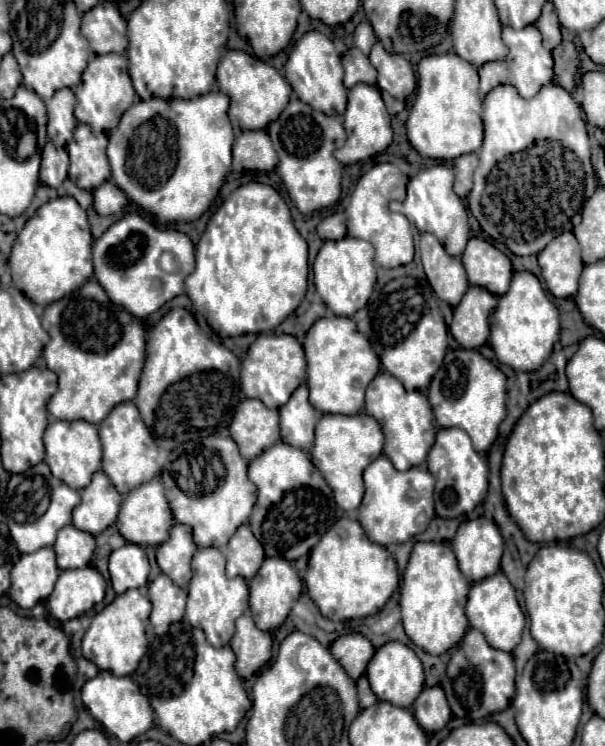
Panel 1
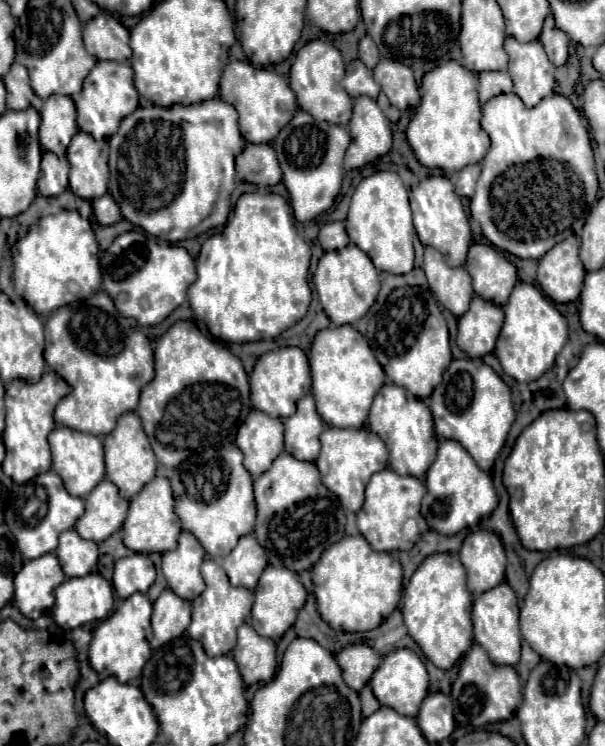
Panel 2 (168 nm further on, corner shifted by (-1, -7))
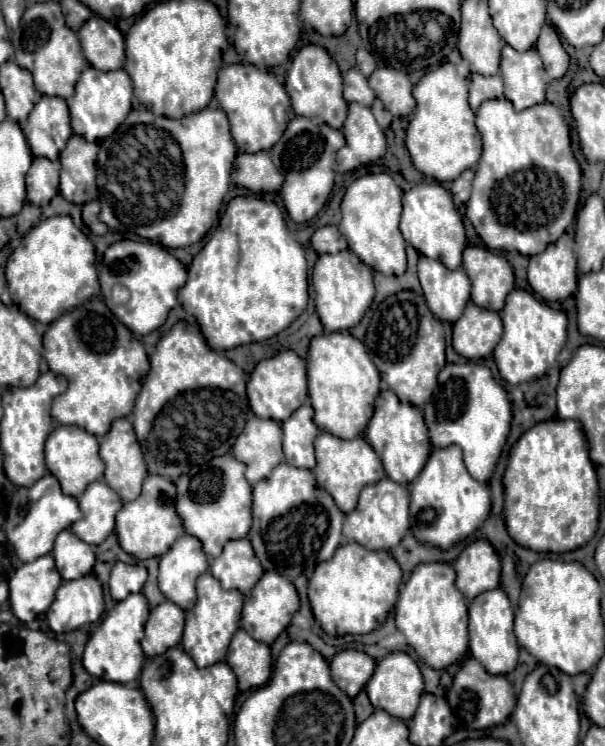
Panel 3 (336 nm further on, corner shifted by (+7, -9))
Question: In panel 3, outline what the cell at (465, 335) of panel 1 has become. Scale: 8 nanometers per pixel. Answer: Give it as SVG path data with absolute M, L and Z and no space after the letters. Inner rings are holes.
M470 301L462 317L454 323L452 345L458 355L478 361L492 353L500 337L502 337L500 315L496 311L480 309Z

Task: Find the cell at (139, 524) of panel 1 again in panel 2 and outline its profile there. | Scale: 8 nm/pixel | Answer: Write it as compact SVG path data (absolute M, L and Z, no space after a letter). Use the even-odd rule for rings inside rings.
M156 477L152 483L148 483L148 487L144 487L144 491L140 491L140 495L130 501L128 515L122 525L124 545L136 553L164 553L176 547L180 531L182 527L178 515L174 513L174 497L170 483L164 477Z

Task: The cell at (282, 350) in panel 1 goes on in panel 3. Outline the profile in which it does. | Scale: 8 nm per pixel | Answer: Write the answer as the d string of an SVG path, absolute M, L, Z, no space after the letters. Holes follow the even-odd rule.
M282 351L256 365L248 379L248 401L252 411L262 419L286 421L308 399L306 365L294 351Z

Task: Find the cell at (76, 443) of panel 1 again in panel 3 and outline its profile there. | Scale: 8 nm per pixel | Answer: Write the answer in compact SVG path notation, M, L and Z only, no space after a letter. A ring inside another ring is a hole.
M56 427L44 445L44 453L46 453L46 467L50 469L50 473L54 473L64 489L64 493L72 495L72 497L80 497L84 493L84 489L92 483L102 479L104 475L104 463L100 461L98 455L98 441L96 437L92 437L88 431L80 429L80 427Z

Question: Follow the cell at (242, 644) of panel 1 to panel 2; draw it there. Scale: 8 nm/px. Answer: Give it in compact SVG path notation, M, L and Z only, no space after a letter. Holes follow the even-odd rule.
M248 623L238 629L238 643L232 651L246 685L266 683L276 673L276 645L260 637Z

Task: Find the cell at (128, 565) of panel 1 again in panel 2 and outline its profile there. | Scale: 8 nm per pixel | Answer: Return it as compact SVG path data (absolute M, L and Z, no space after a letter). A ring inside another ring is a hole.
M134 553L130 557L122 557L116 561L112 583L118 597L126 599L132 593L146 593L154 583L154 577L154 563L148 559L148 555Z

